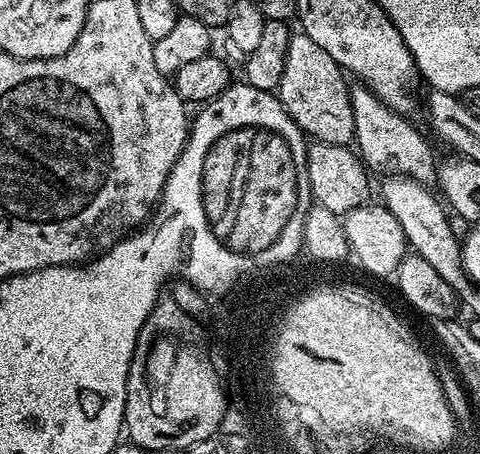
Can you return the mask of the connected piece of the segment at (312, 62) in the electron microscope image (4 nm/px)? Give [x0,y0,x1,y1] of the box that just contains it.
[276,32,355,144]

